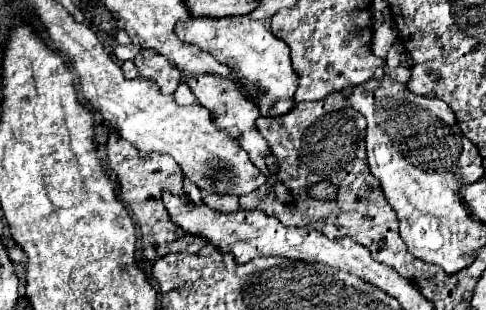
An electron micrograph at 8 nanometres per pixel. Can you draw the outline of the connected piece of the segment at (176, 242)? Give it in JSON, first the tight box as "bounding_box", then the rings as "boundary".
{"bounding_box":[106,132,208,262],"boundary":[[[110,132],[106,150],[108,150],[106,164],[116,174],[118,182],[120,182],[120,198],[122,198],[124,206],[130,210],[130,214],[136,218],[136,222],[144,234],[144,236],[140,236],[142,260],[154,262],[156,258],[162,258],[164,254],[198,252],[202,246],[208,244],[202,238],[194,238],[192,234],[178,230],[178,226],[174,226],[174,222],[170,222],[166,208],[162,206],[162,190],[170,190],[172,194],[186,196],[184,188],[182,188],[182,170],[174,162],[174,158],[170,158],[168,154],[156,154],[156,152],[146,158],[140,158],[138,150],[130,142],[120,140],[116,132]]]}

